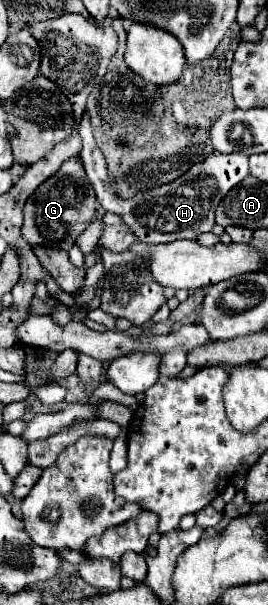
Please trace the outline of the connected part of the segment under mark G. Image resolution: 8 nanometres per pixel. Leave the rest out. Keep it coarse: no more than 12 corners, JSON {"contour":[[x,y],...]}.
{"contour":[[80,157],[28,197],[22,237],[68,251],[96,219]]}

